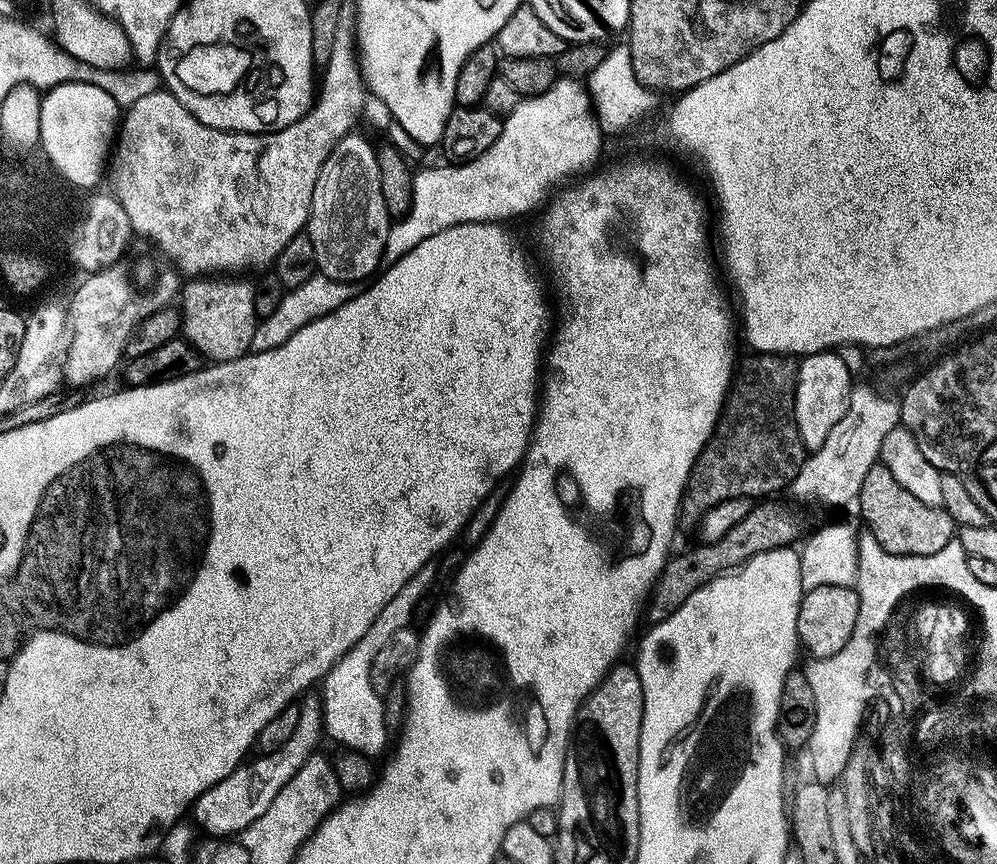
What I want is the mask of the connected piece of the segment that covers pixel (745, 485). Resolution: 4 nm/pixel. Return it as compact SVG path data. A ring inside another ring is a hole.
M758 352L748 354L739 361L734 372L728 399L716 429L698 454L688 484L684 487L682 520L693 526L699 525L704 515L719 503L736 498L768 498L771 492L780 492L791 485L792 480L802 470L806 449L798 434L798 422L794 418L794 398L800 369L797 357L785 356L782 352Z

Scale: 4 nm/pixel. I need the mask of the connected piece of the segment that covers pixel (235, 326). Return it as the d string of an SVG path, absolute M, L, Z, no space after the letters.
M209 274L192 278L178 293L180 331L183 339L196 348L205 361L225 364L247 356L252 347L258 317L254 310L253 281Z

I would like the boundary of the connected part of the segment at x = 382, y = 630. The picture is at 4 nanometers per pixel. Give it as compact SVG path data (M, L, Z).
M435 561L427 563L418 574L410 578L398 594L379 611L362 638L350 651L341 656L338 663L324 677L320 686L320 697L324 710L325 735L342 743L343 747L367 756L375 756L374 754L383 750L388 741L384 726L383 697L372 688L370 678L372 662L396 631L409 625L408 622L420 598L429 590L436 576L436 567Z

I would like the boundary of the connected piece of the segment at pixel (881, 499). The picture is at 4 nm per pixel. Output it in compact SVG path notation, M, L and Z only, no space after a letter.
M875 463L866 474L865 481L858 497L860 516L864 519L867 535L872 536L892 555L932 555L938 554L954 539L958 525L949 512L943 508L926 506L926 502L918 502L910 490L905 490L890 470L882 463Z

